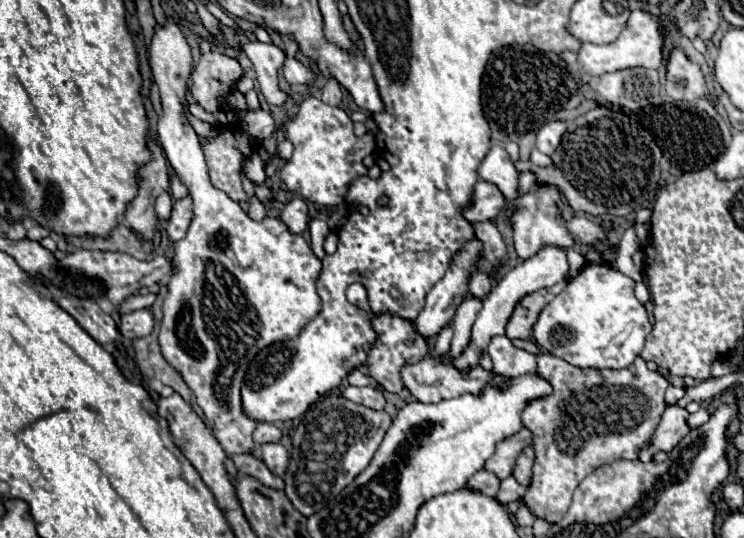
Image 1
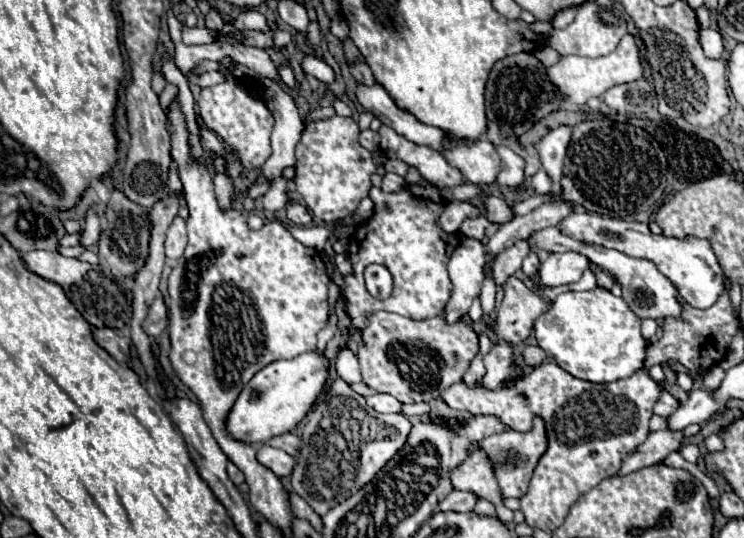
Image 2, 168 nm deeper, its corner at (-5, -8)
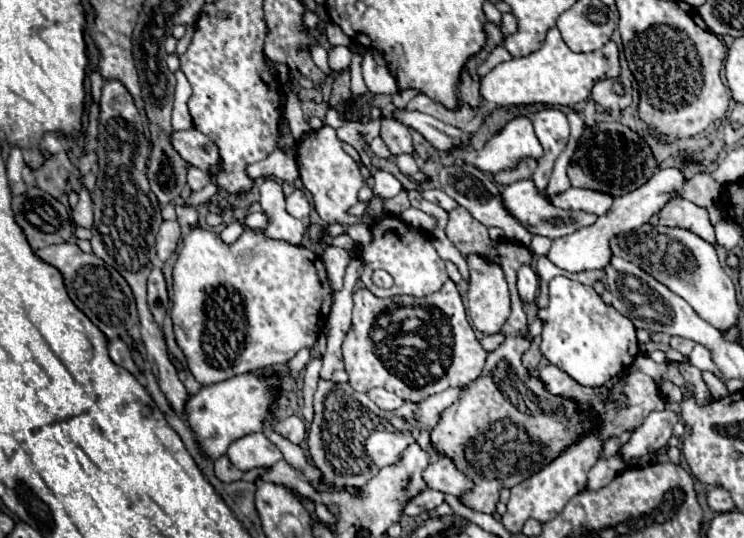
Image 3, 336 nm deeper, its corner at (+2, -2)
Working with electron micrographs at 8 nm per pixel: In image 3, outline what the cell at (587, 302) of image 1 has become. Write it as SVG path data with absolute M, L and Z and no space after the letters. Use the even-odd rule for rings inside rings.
M554 278L550 282L550 302L538 310L538 316L546 322L540 344L544 358L582 386L604 386L610 378L622 374L640 352L634 324L606 306L594 288L576 280Z

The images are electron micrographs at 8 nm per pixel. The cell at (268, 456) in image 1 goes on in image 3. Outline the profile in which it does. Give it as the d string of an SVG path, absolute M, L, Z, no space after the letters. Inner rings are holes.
M260 432L234 440L228 446L226 456L242 472L254 468L270 468L278 460L282 460L282 452L278 452L278 448L274 448L274 444L270 444L270 440L266 440L266 436L262 436Z

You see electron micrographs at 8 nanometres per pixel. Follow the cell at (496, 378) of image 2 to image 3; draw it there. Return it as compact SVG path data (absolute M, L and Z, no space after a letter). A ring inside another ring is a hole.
M448 280L430 296L392 296L378 298L368 288L354 292L352 326L342 342L342 360L348 372L348 384L356 392L386 388L408 402L424 398L446 388L466 386L476 380L486 360L486 350L478 344L460 300L458 288ZM404 306L402 320L390 322L390 312ZM424 314L428 314L424 318ZM452 324L452 338L450 338Z

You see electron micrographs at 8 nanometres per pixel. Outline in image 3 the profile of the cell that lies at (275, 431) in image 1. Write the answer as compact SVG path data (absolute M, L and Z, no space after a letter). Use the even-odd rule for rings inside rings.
M288 416L286 420L276 422L274 424L274 430L276 432L282 432L282 436L286 436L294 444L302 444L306 440L306 436L308 436L306 426L304 426L304 420L298 418L298 416Z

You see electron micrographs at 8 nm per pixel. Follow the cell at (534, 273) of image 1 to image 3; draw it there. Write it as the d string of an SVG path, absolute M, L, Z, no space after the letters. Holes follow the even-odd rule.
M658 168L654 172L654 176L642 184L640 188L636 188L634 192L626 192L624 196L616 198L612 208L600 216L594 224L584 226L576 232L572 232L570 236L562 236L556 238L552 242L552 248L548 252L550 262L554 262L556 266L568 270L568 272L582 272L582 270L596 270L596 268L606 268L610 264L612 258L612 250L610 250L610 240L616 234L624 234L630 232L634 228L640 228L642 224L646 224L654 214L658 214L674 196L678 196L678 192L682 190L686 178L682 174L680 168Z

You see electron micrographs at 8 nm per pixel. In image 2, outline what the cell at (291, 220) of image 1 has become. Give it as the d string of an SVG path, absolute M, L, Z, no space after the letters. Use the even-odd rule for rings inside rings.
M289 204L287 206L287 218L297 226L309 226L311 224L311 214L303 204Z

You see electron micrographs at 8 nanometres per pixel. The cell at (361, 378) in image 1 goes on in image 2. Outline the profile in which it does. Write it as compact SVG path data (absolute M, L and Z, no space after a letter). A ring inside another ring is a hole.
M345 348L345 350L337 356L335 370L337 370L337 374L339 374L347 384L361 382L361 370L359 370L357 356L355 356L349 348Z

